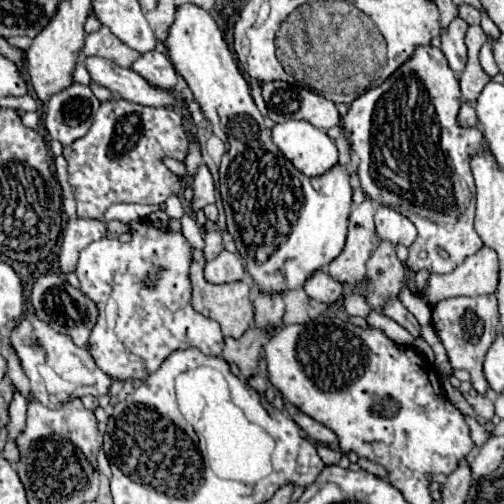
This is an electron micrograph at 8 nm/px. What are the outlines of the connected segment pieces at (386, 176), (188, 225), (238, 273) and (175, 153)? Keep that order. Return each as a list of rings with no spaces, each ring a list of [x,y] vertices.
[[[420,46],[414,56],[400,66],[384,84],[364,92],[350,104],[346,116],[340,118],[340,126],[348,138],[350,152],[356,154],[356,174],[364,194],[376,204],[390,204],[394,210],[406,214],[406,218],[418,228],[418,238],[408,248],[408,268],[446,274],[452,272],[466,256],[478,252],[484,242],[474,228],[475,183],[470,172],[470,156],[484,152],[484,136],[478,126],[462,128],[458,124],[460,110],[460,86],[450,70],[442,50],[434,46]]]
[[[184,214],[184,216],[180,218],[180,222],[182,222],[182,236],[186,236],[190,248],[194,250],[196,246],[202,246],[202,244],[204,244],[204,240],[202,240],[202,230],[198,228],[196,220],[194,220],[190,214]]]
[[[220,252],[212,262],[206,262],[204,276],[210,284],[226,284],[226,282],[238,282],[246,276],[244,266],[240,258],[232,252]]]
[[[122,98],[100,104],[88,134],[64,148],[68,182],[76,200],[78,216],[100,220],[118,202],[162,204],[178,192],[180,178],[166,168],[164,158],[184,162],[188,138],[182,118],[172,108],[154,108],[126,102]]]

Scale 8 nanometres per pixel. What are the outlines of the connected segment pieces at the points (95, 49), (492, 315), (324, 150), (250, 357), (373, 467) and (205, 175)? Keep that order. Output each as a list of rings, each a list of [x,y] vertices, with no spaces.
[[[106,26],[86,36],[86,44],[82,52],[84,56],[102,56],[122,68],[130,68],[134,60],[140,56],[140,52],[134,52],[130,46],[122,44]]]
[[[494,294],[488,296],[474,296],[474,298],[448,298],[434,306],[432,310],[432,326],[438,332],[450,364],[454,370],[468,370],[470,382],[478,394],[486,394],[488,382],[482,370],[484,356],[500,332],[498,320],[498,302]]]
[[[288,120],[272,128],[272,140],[306,176],[322,176],[338,164],[338,150],[328,134],[304,120]]]
[[[248,328],[238,340],[226,338],[226,346],[220,356],[228,364],[236,364],[240,374],[244,374],[244,378],[250,378],[258,368],[260,348],[266,344],[268,336],[270,336],[270,330]]]
[[[359,458],[357,463],[361,469],[378,477],[385,478],[387,475],[386,469],[383,466],[376,464],[375,462],[372,462],[366,458]]]
[[[202,164],[194,176],[194,182],[192,182],[192,188],[194,188],[194,196],[190,200],[190,210],[196,214],[198,210],[202,210],[204,206],[208,204],[214,204],[216,200],[216,188],[214,188],[214,180],[212,180],[212,174],[208,172],[208,168]]]

